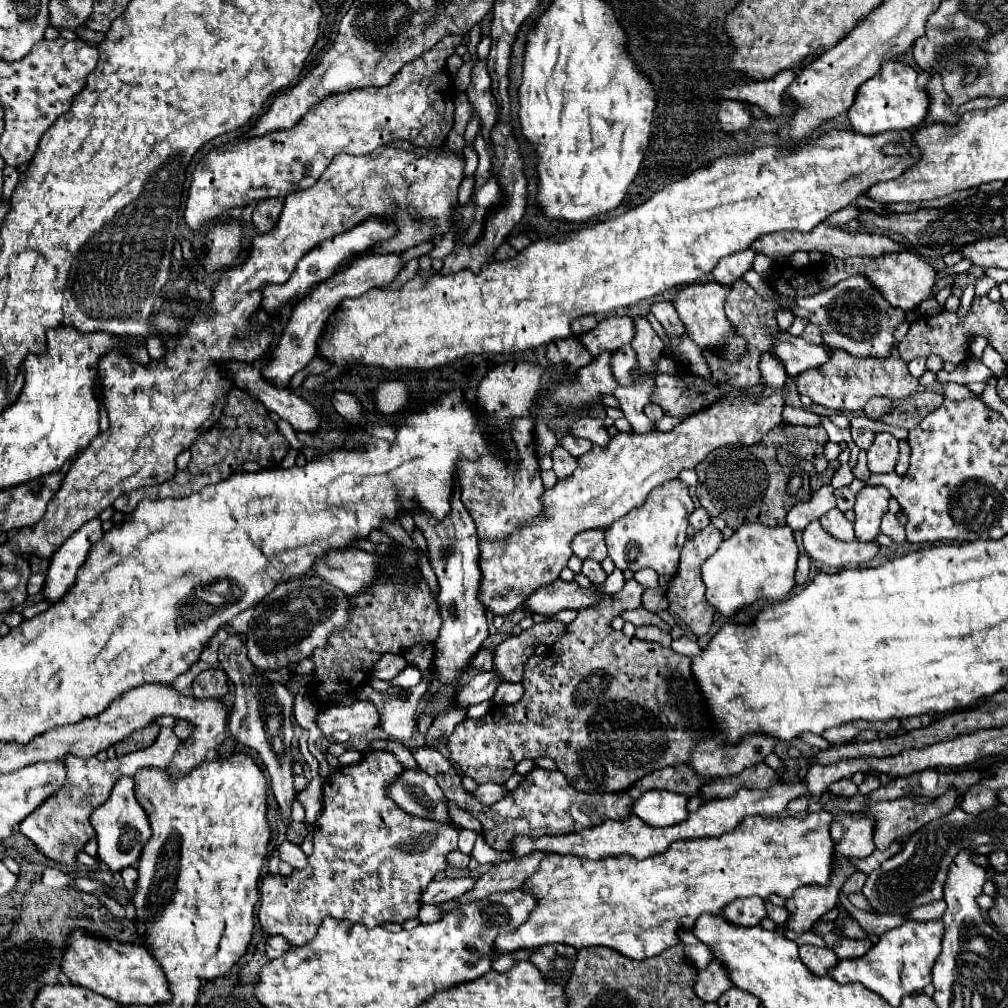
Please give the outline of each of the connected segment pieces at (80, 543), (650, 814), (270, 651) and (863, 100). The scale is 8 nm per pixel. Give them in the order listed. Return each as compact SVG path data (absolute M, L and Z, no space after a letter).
M93 519L85 523L79 531L75 531L51 557L51 565L47 571L43 595L49 601L59 601L69 587L75 583L79 567L85 563L89 549L95 541L103 537L101 521Z
M649 791L643 793L633 805L631 813L635 817L641 817L647 825L653 827L669 827L677 825L687 817L687 797L669 793L669 791Z
M315 575L291 577L291 581L277 585L255 607L249 623L247 647L253 647L253 655L249 655L249 659L257 673L261 675L263 669L281 669L291 663L299 663L309 657L315 647L325 647L333 627L347 623L349 609L347 595Z
M885 61L881 65L881 71L857 89L855 103L849 109L849 121L853 131L863 135L901 131L919 127L927 115L927 107L929 97L925 89L917 85L917 71L901 61Z

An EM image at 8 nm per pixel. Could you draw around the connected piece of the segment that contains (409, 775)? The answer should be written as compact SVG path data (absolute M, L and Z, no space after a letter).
M405 769L405 773L389 785L389 799L409 815L451 823L441 787L421 769Z

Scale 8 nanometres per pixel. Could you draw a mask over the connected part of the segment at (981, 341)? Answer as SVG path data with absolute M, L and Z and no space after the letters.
M979 335L975 336L969 348L971 356L976 360L981 361L983 351L987 345L987 340L984 337Z

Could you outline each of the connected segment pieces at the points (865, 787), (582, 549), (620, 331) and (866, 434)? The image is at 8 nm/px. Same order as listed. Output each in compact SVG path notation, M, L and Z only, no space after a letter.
M869 773L869 775L865 777L865 781L859 785L859 793L861 793L861 795L867 795L867 793L871 793L871 791L875 791L875 789L879 789L879 779L877 779L875 773Z
M593 529L579 533L571 541L571 549L579 559L595 559L603 561L607 557L607 547L605 547L605 535L603 529Z
M609 317L609 319L599 321L599 325L593 331L581 333L577 341L593 357L597 357L597 349L615 353L623 345L631 343L633 335L635 335L635 323L631 317Z
M851 429L851 435L853 435L853 443L859 449L869 449L869 445L873 443L873 437L875 437L873 431L865 431L865 429Z

